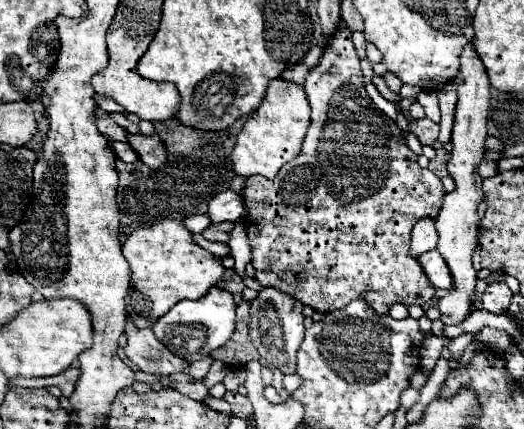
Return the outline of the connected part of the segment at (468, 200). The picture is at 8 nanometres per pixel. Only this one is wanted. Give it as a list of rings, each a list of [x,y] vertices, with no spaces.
[[[467,44],[467,48],[461,54],[461,70],[455,76],[455,86],[459,94],[457,102],[457,112],[455,112],[455,126],[451,134],[451,158],[447,162],[447,172],[455,180],[455,190],[445,194],[443,198],[443,208],[437,216],[435,228],[439,234],[439,244],[437,250],[445,258],[451,274],[453,274],[453,288],[451,292],[439,300],[439,312],[441,312],[441,322],[451,326],[459,324],[469,316],[469,308],[473,306],[469,296],[475,292],[475,282],[477,282],[477,272],[471,264],[473,252],[477,248],[477,226],[479,226],[479,214],[477,208],[483,200],[483,190],[481,190],[481,176],[475,172],[479,162],[485,156],[485,138],[487,138],[487,112],[489,112],[489,98],[491,98],[491,86],[489,78],[485,72],[485,66],[481,64],[477,52]]]

